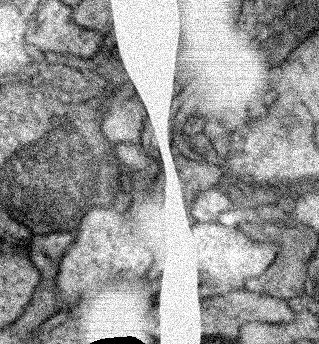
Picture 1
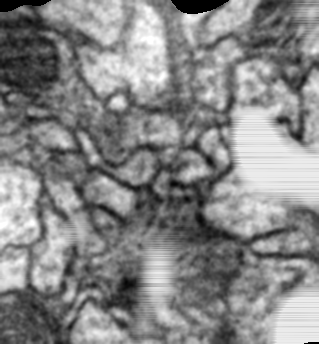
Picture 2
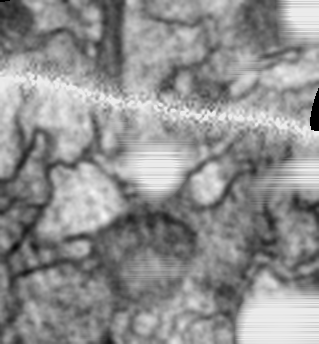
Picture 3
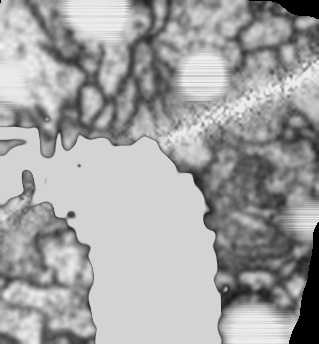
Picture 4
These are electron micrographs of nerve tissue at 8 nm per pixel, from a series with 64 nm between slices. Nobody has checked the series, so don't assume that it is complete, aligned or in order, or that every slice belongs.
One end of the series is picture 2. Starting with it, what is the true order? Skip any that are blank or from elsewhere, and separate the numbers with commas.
2, 3, 1, 4

